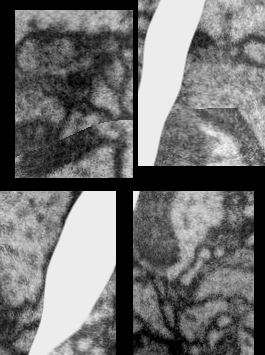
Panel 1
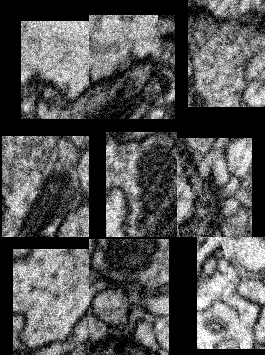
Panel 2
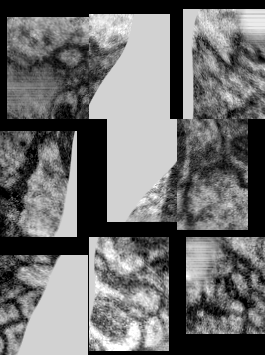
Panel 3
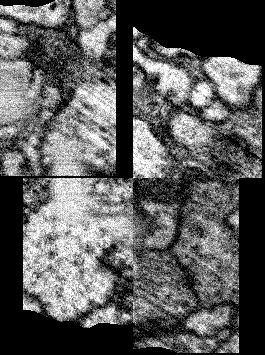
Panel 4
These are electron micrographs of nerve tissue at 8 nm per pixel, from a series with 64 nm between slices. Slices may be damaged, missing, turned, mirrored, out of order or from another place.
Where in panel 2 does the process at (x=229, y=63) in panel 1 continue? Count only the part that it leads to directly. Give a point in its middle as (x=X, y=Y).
(x=220, y=49)

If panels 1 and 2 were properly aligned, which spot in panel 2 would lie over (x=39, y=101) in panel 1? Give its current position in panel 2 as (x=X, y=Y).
(x=65, y=146)

